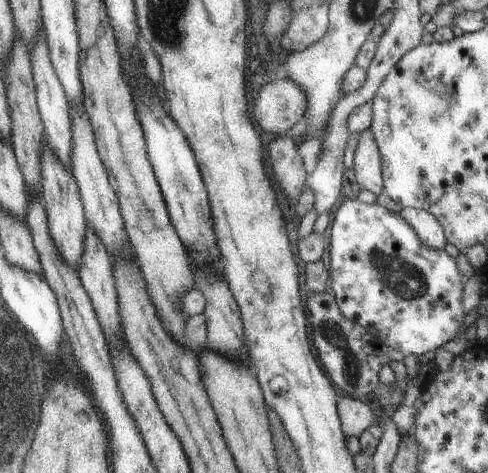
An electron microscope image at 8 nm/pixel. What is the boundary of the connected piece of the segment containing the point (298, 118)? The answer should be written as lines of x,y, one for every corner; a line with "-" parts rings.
279,75
258,92
252,119
266,132
284,135
297,122
304,122
307,94
291,78

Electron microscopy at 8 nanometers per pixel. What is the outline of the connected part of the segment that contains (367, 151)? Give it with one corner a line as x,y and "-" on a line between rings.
370,127
360,134
354,153
354,168
357,182
377,196
384,192
381,154

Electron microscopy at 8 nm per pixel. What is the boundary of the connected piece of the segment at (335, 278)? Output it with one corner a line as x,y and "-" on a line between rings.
346,198
337,205
336,217
332,228
330,228
330,256
329,284
332,287
331,294
337,300
342,314
348,320
363,326
371,335
386,344
387,347
396,348
396,350
402,351
404,355
416,355
418,357
420,354
426,354
430,350
440,349
448,341
453,340
459,328
463,325
465,316
462,309
462,293
466,279
462,278
462,274
458,271
455,258
449,256
444,249
438,250
424,246
416,231
402,218
400,213
390,211
376,202
368,204
363,203
359,199

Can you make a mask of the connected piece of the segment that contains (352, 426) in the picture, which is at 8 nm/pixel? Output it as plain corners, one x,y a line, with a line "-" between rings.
344,396
337,402
337,411
341,420
341,427
346,438
358,437
365,428
377,422
374,412
356,397

